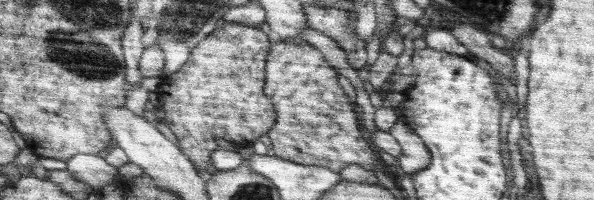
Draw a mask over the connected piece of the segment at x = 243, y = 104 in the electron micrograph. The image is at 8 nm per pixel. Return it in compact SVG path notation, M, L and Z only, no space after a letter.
M227 22L225 27L215 29L195 48L191 64L183 72L174 72L163 77L156 93L163 101L165 124L179 140L179 148L195 164L198 172L209 164L209 154L220 148L215 138L223 138L244 146L267 134L275 124L273 103L263 94L265 86L266 58L269 40L258 26Z

